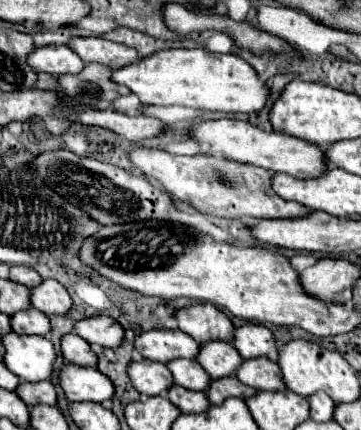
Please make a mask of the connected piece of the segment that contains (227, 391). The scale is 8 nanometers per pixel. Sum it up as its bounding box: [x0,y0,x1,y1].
[206,377,256,405]

